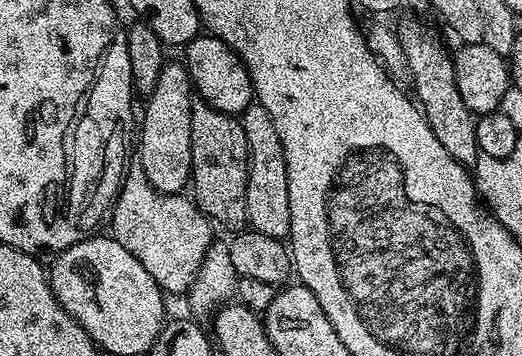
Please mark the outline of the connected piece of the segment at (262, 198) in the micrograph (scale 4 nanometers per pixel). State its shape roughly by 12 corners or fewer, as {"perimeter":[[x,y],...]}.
{"perimeter":[[251,104],[248,140],[249,229],[290,232],[288,168],[276,124]]}

